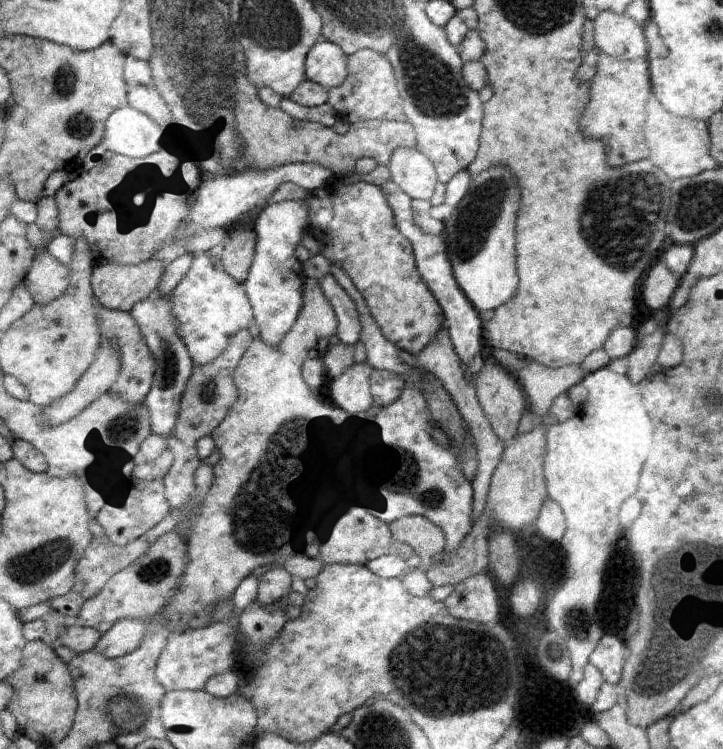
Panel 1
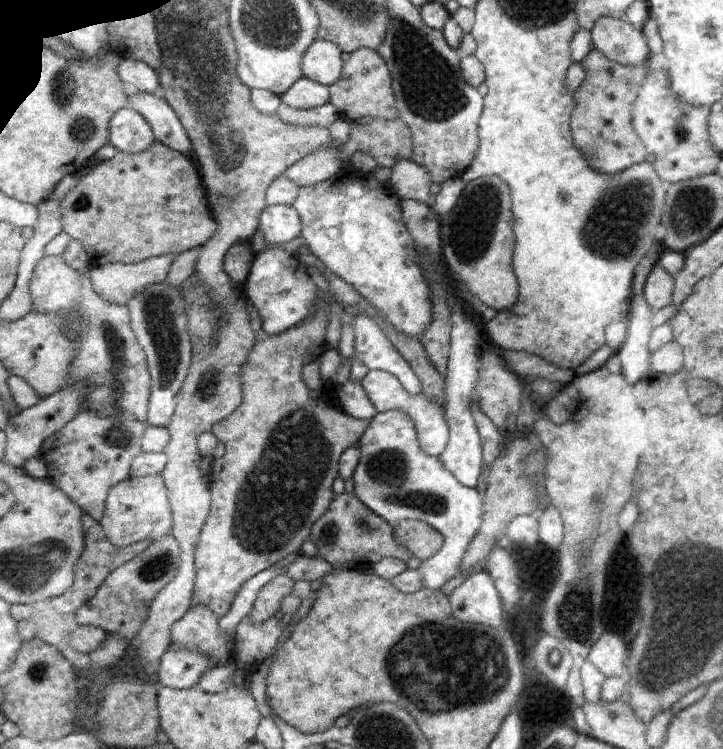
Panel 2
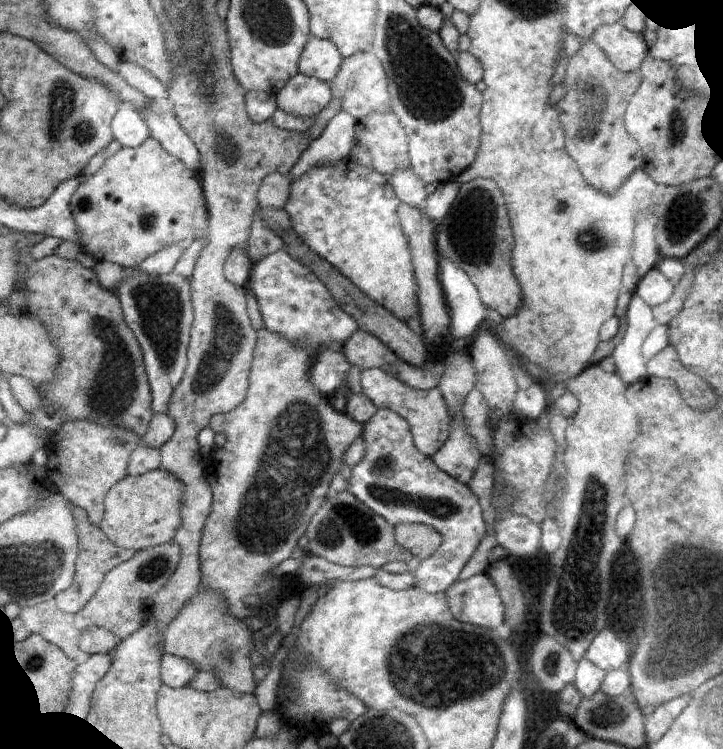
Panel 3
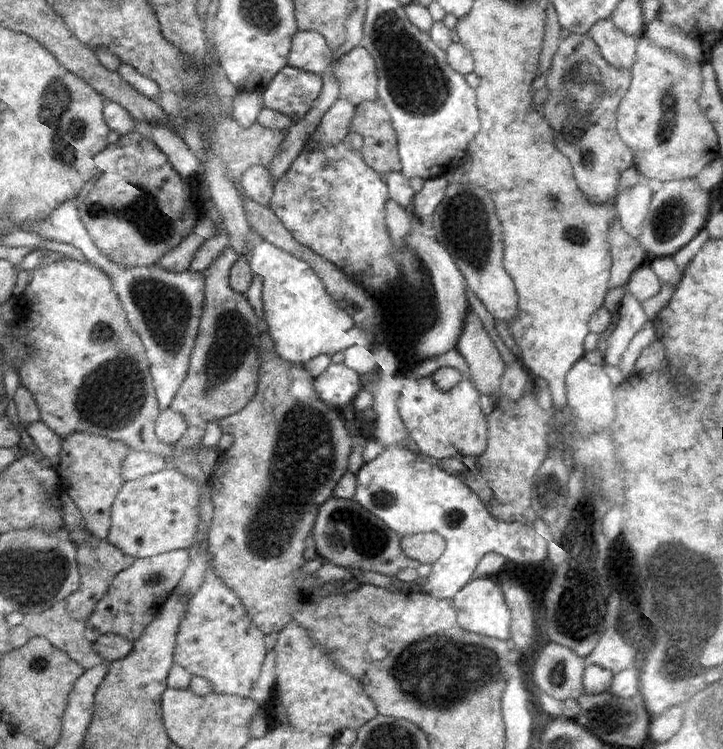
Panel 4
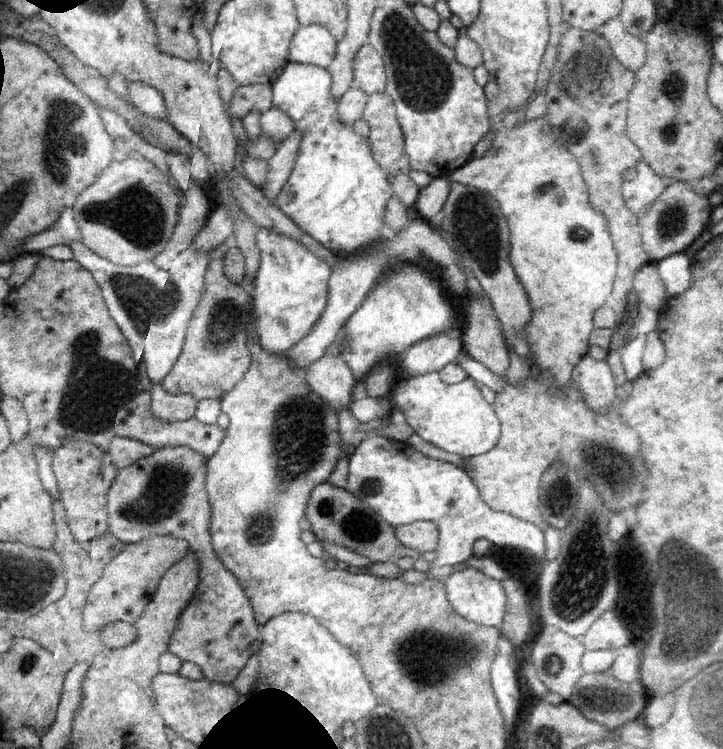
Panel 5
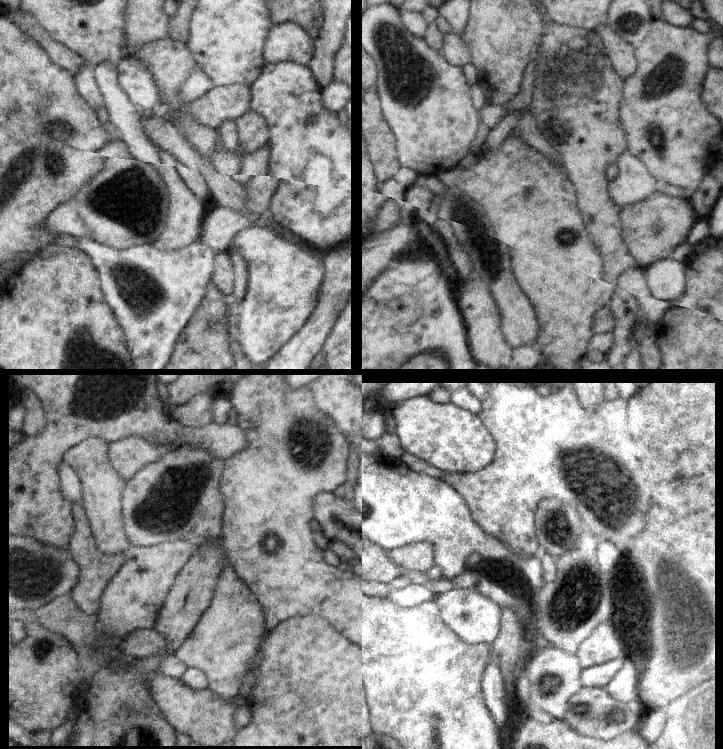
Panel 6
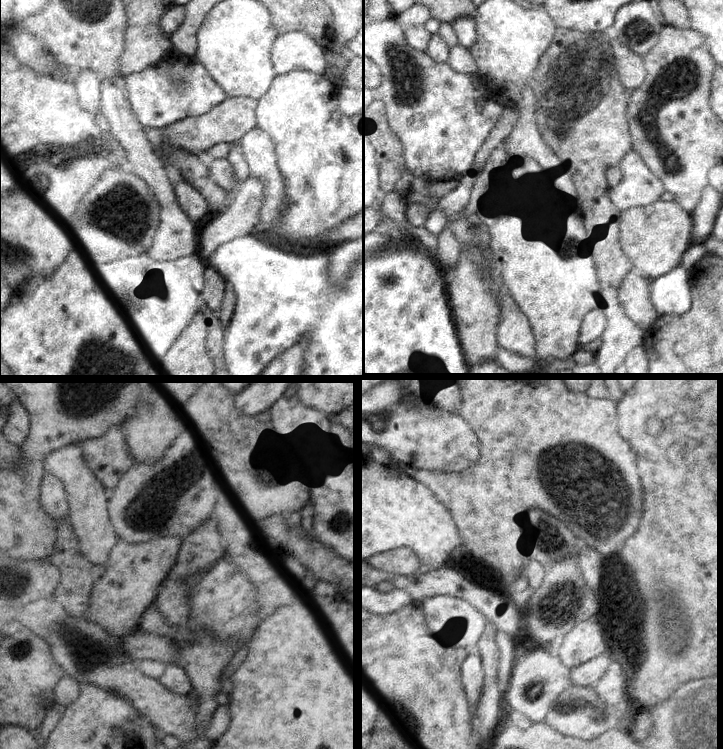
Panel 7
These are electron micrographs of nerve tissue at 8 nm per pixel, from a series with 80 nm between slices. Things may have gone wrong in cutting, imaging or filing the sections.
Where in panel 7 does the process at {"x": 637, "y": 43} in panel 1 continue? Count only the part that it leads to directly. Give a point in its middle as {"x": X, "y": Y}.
{"x": 632, "y": 70}

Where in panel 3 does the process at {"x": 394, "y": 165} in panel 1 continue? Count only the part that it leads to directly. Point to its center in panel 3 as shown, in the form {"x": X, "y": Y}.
{"x": 413, "y": 190}

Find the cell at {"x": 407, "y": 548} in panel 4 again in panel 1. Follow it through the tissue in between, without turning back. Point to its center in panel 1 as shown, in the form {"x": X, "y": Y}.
{"x": 426, "y": 539}

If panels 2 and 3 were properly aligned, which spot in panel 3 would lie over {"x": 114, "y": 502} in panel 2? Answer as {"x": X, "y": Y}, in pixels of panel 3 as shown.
{"x": 114, "y": 502}

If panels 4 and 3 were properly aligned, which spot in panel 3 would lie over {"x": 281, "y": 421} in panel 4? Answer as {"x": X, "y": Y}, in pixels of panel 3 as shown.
{"x": 274, "y": 416}

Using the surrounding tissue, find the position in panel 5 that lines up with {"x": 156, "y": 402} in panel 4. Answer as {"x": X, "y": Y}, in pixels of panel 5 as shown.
{"x": 152, "y": 388}

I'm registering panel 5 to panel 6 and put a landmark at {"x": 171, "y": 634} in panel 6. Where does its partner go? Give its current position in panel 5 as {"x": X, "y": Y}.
{"x": 159, "y": 627}

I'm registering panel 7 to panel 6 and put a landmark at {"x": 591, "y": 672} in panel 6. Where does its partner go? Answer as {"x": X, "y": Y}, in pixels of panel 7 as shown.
{"x": 578, "y": 674}

